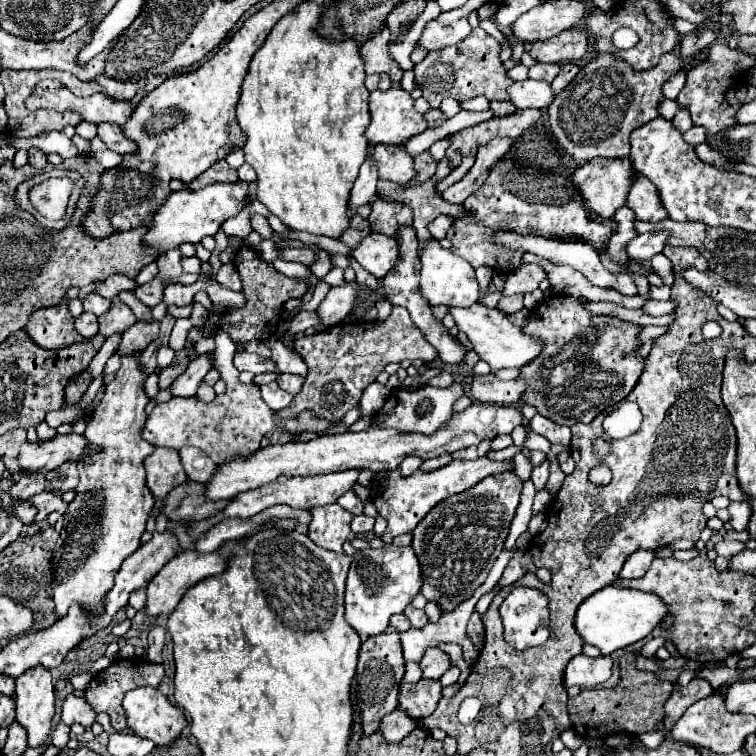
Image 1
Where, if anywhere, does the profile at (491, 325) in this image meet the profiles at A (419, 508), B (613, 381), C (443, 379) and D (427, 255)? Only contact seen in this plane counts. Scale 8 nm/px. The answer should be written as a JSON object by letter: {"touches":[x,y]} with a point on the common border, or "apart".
{"A":"apart","B":{"touches":[535,337]},"C":"apart","D":{"touches":[464,307]}}

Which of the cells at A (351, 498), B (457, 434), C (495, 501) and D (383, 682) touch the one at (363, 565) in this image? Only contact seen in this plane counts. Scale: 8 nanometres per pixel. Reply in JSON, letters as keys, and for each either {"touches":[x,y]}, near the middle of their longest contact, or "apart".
{"A":"apart","B":"apart","C":{"touches":[419,565]},"D":{"touches":[375,635]}}

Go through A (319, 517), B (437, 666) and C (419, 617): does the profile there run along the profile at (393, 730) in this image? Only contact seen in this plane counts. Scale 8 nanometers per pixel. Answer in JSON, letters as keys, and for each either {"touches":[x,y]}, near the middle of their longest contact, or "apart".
{"A":"apart","B":"apart","C":"apart"}

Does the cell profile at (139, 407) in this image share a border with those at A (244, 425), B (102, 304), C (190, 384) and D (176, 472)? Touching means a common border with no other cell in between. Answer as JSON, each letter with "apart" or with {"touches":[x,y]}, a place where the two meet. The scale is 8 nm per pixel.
{"A":{"touches":[144,437]},"B":"apart","C":"apart","D":{"touches":[145,474]}}

